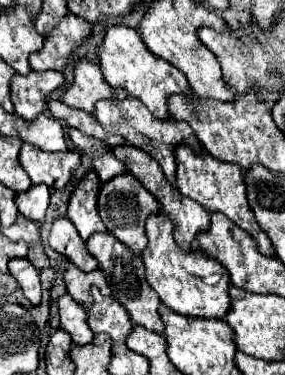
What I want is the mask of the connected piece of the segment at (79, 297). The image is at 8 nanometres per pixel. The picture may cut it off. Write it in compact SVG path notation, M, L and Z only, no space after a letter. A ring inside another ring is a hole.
M69 264L63 276L63 282L67 286L67 292L73 296L75 302L79 302L81 306L89 306L93 302L91 298L91 286L97 286L101 290L101 294L109 296L111 290L107 286L105 274L101 270L93 270L93 272L83 272L77 266Z

